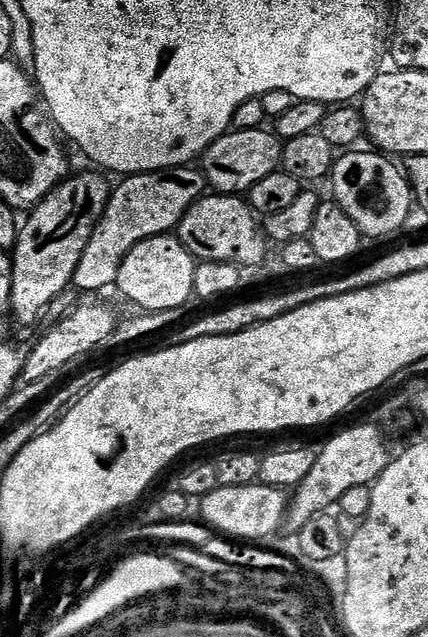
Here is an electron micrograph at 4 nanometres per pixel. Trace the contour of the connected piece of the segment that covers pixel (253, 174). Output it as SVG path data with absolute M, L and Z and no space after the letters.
M229 130L228 134L218 137L218 141L214 141L204 150L204 182L213 192L221 195L243 196L254 185L258 185L262 177L270 177L270 173L281 170L280 158L283 152L282 140L271 130Z

